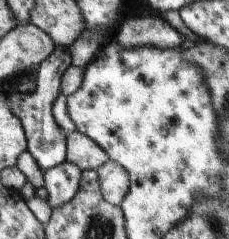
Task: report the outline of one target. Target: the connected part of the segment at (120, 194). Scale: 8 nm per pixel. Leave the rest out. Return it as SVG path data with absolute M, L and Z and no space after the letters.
M109 160L97 170L102 195L114 205L120 206L129 190L130 178L127 171L117 163Z

